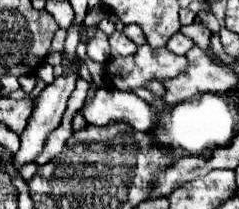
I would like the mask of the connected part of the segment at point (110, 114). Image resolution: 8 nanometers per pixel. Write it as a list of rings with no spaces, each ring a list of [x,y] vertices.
[[[98,89],[92,103],[84,105],[80,113],[90,125],[108,125],[114,121],[126,121],[138,131],[152,131],[156,125],[156,113],[150,105],[134,93],[124,93],[118,89]]]

